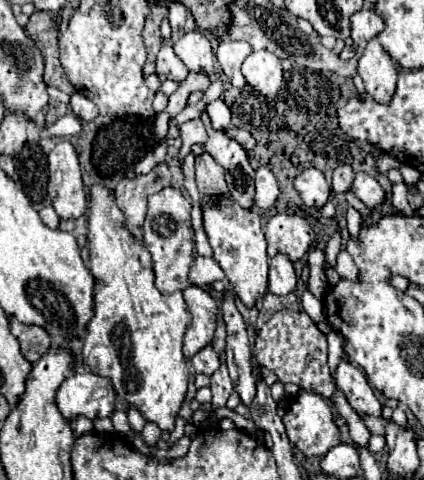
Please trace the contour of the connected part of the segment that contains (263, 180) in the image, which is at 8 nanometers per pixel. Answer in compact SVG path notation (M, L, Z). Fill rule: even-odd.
M260 166L256 170L256 198L254 198L254 204L258 208L268 210L276 202L278 194L280 194L280 190L278 190L274 174L266 166Z

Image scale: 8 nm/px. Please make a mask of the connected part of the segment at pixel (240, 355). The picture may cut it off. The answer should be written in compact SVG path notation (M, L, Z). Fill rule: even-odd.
M226 292L226 298L222 302L222 314L226 320L226 364L230 378L234 382L234 390L240 394L240 400L244 406L250 406L254 396L256 396L256 386L254 386L254 376L250 370L252 362L252 352L248 346L248 334L246 334L246 324L240 316L240 312L234 306L234 298L230 292Z

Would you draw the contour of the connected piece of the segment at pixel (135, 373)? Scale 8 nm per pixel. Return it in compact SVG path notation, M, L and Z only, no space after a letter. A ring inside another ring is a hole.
M92 184L88 188L88 196L88 250L90 270L96 276L96 292L94 318L88 324L88 334L82 350L84 364L90 366L90 372L112 380L118 398L122 398L128 406L138 408L138 412L148 422L158 424L162 434L168 434L174 430L176 416L180 414L188 390L188 362L182 354L182 336L190 326L190 312L186 308L182 292L162 294L154 286L156 274L152 272L150 252L126 230L124 212L118 208L114 192L102 184Z

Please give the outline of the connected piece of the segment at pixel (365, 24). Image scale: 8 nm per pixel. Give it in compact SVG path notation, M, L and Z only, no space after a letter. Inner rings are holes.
M358 10L352 14L352 40L356 46L364 46L384 30L382 18L374 10Z

